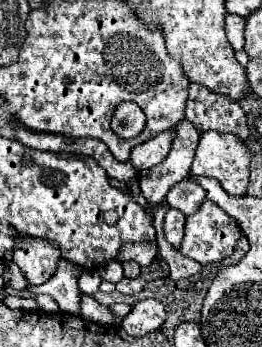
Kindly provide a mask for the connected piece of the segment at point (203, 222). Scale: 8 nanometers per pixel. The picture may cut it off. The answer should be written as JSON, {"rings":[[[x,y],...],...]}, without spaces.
{"rings":[[[203,200],[199,210],[195,214],[187,216],[187,220],[185,220],[185,236],[183,236],[183,242],[179,246],[179,252],[183,256],[203,264],[203,266],[205,264],[219,264],[235,252],[241,234],[243,234],[243,230],[235,218],[231,218],[215,202]]]}

